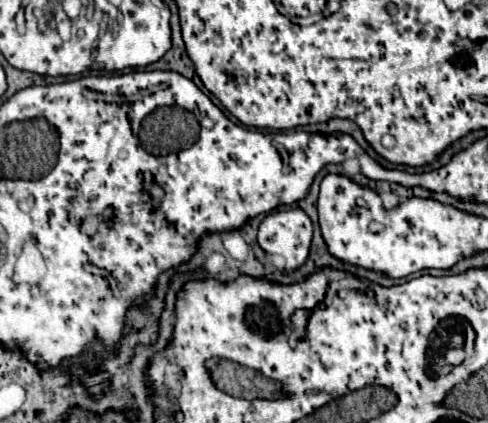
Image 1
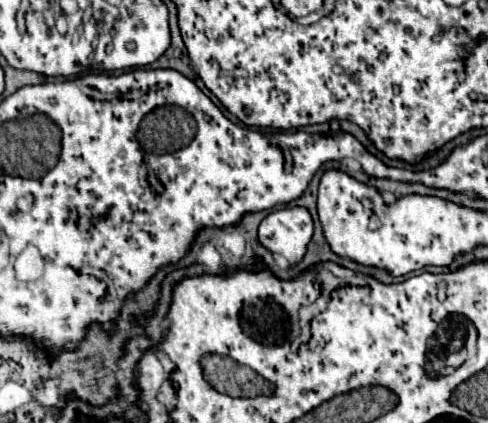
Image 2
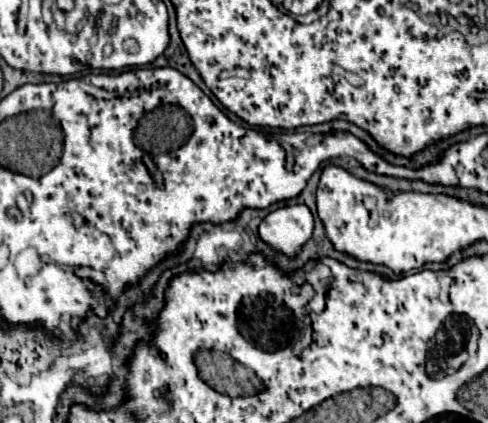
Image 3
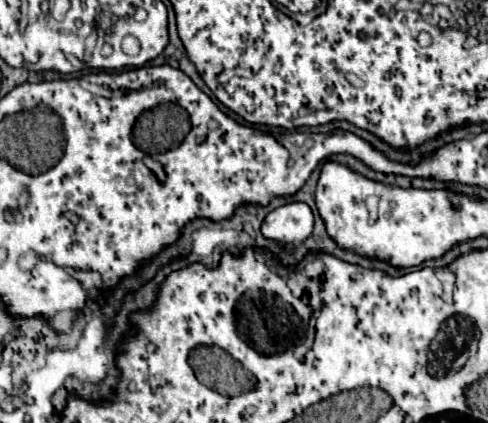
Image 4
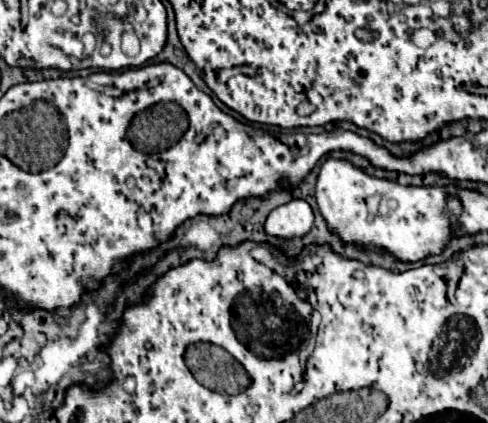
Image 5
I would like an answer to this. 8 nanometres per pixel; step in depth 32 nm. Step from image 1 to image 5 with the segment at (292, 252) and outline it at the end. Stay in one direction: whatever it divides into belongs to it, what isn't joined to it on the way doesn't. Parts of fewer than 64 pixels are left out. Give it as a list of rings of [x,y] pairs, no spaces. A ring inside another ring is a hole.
[[[290,200],[288,204],[270,212],[266,232],[282,238],[300,238],[312,228],[312,222],[314,214],[310,204],[306,200]]]

